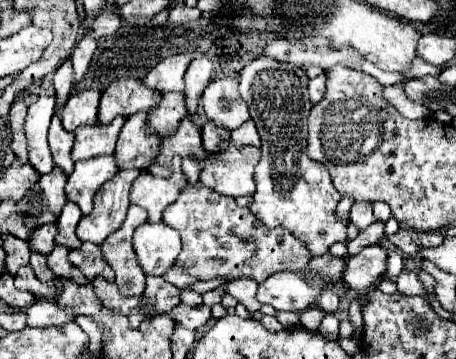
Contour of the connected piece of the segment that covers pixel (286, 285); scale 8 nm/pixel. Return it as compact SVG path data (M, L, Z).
M276 272L258 286L256 298L262 304L272 304L276 310L290 310L302 314L314 306L320 294L326 290L326 282L318 276L310 278L304 272Z

